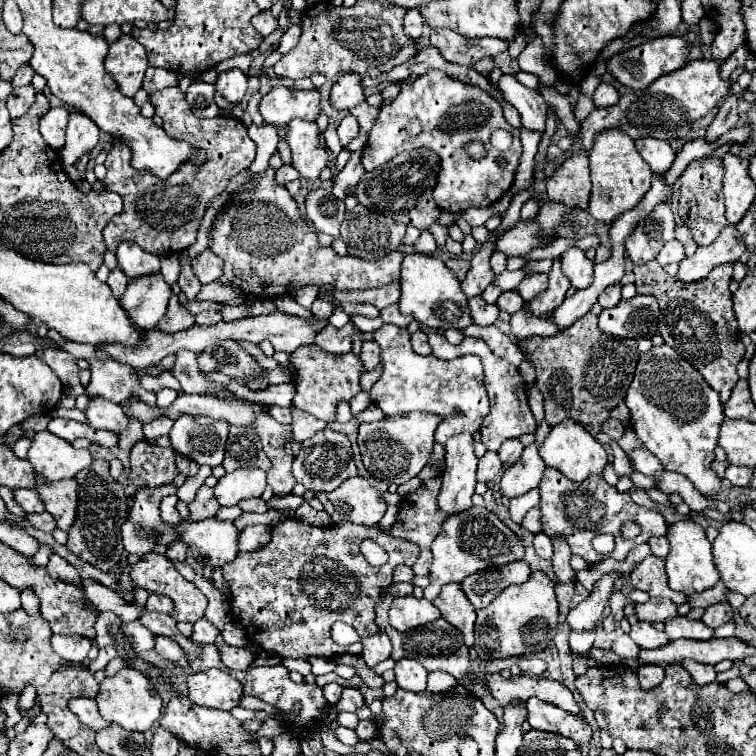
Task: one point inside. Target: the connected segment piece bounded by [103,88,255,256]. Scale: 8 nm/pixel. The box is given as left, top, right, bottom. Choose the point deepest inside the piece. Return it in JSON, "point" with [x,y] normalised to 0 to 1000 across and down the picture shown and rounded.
{"point":[214,287]}

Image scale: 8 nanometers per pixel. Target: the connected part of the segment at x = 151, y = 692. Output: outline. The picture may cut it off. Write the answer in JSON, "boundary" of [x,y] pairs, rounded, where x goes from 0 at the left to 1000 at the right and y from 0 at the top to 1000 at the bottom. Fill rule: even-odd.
{"boundary":[[[163,884],[152,894],[139,897],[126,921],[126,929],[139,952],[179,968],[194,968],[213,950],[213,937],[216,937],[213,921],[208,918],[202,902],[197,902],[194,894],[189,894],[184,886],[176,884]]]}

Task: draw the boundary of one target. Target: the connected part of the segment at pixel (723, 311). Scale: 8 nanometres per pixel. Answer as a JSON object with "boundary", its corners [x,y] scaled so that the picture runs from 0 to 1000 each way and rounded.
{"boundary":[[[869,344],[840,349],[840,378],[843,389],[866,392],[874,405],[872,439],[893,466],[898,466],[911,481],[917,481],[943,516],[954,521],[954,529],[962,532],[975,497],[975,481],[984,474],[985,458],[975,437],[975,423],[970,415],[970,397],[964,373],[970,365],[970,349],[948,352],[938,360],[935,368],[922,373],[901,373],[893,365],[885,365]]]}

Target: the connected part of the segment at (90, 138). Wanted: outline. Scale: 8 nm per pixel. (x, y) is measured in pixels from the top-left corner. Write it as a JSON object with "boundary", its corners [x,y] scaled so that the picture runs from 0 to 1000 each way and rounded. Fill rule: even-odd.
{"boundary":[[[94,151],[89,167],[89,188],[78,201],[83,220],[89,222],[99,217],[107,206],[118,204],[128,193],[128,188],[131,188],[128,164],[120,156],[112,156],[110,151]]]}

